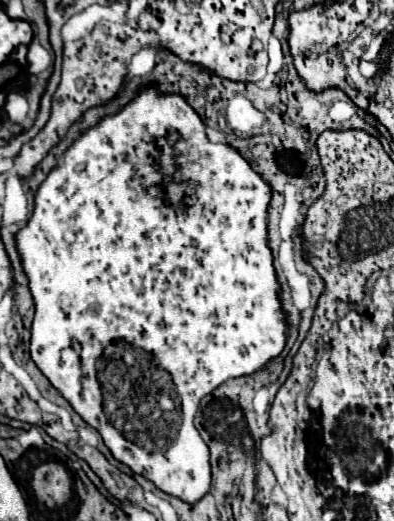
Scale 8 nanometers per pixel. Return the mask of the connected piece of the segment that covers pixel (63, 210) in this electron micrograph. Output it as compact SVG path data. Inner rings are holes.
M149 86L149 88L143 90L131 104L127 104L119 114L103 118L97 126L89 128L87 132L83 132L83 134L73 142L73 146L71 146L71 148L63 154L63 158L59 160L59 166L53 168L53 170L49 172L47 180L39 186L39 190L37 190L37 194L35 194L35 210L33 210L33 216L29 218L27 226L25 226L21 232L17 232L17 248L19 248L21 260L23 260L25 274L27 274L27 278L29 278L29 288L31 288L33 298L35 298L35 320L33 320L33 328L31 328L31 358L33 358L33 362L35 362L37 368L49 378L49 382L63 394L63 398L71 404L71 408L73 408L89 426L93 426L93 428L101 434L105 446L111 450L111 454L113 454L115 460L127 464L127 466L133 470L133 474L141 474L143 478L151 480L159 490L163 490L163 492L167 492L167 494L171 494L171 496L175 496L175 498L179 498L179 500L183 500L183 502L187 502L187 504L197 504L197 502L209 492L209 488L211 488L209 448L207 448L207 444L203 442L203 438L201 438L201 434L197 432L197 428L193 426L193 418L195 418L199 400L201 400L203 396L207 396L209 392L213 392L219 384L227 382L229 378L237 378L237 376L245 376L245 374L257 372L257 370L263 368L271 358L279 356L281 350L285 348L285 340L287 340L287 322L285 322L285 314L283 314L283 310L281 310L281 300L279 300L279 294L277 294L279 284L277 284L277 276L275 276L275 270L273 270L271 248L267 246L267 206L269 206L269 200L271 200L271 188L263 182L263 178L261 178L257 172L253 172L253 168L251 168L251 166L239 156L239 152L233 150L231 146L209 142L207 136L205 136L205 124L201 122L201 118L195 114L195 110L193 110L181 96L177 96L177 94L167 94L167 96L165 96L165 94L159 94L155 86ZM169 132L177 132L177 134L179 134L179 138L173 140L173 144L169 144ZM161 154L173 154L173 158L175 159L175 170L171 175L161 172L157 160ZM168 182L191 182L191 186L185 188L183 193L184 198L181 200L182 202L183 199L185 199L187 203L185 208L178 208L175 204L170 204L164 199L162 194Z

